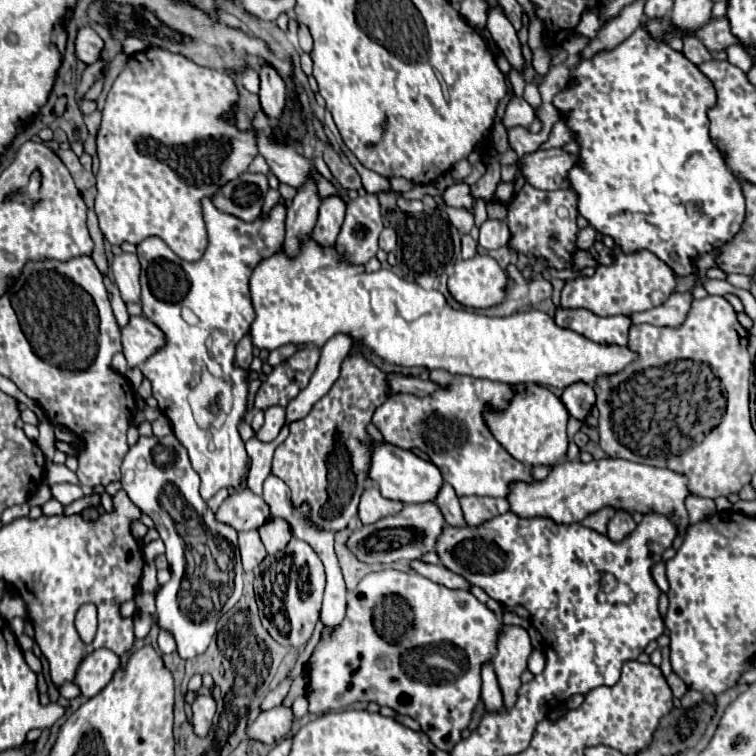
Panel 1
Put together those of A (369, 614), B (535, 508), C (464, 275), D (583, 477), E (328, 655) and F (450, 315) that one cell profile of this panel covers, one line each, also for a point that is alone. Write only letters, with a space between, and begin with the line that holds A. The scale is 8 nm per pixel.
A E
B D
C
F

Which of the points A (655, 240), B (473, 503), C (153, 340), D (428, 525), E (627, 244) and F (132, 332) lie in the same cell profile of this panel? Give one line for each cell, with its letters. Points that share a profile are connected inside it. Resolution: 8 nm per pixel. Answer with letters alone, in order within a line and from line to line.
A E
B
C F
D

